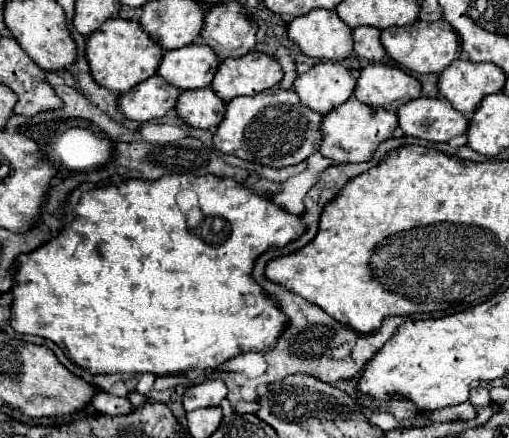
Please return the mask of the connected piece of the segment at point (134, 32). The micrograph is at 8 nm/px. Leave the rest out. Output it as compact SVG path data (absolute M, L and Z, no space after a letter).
M111 18L99 26L97 32L93 32L87 40L87 60L93 78L119 94L131 90L139 82L151 78L161 62L163 48L141 28L135 20L123 20L123 18Z

